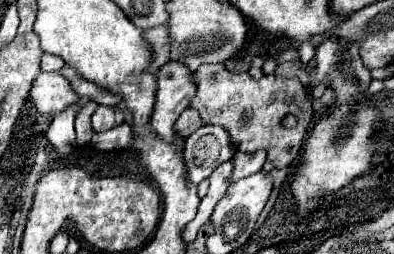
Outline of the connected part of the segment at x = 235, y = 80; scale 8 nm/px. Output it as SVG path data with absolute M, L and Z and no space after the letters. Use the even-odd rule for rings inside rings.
M222 63L202 65L196 73L196 97L192 99L192 107L200 111L200 117L206 125L222 125L228 129L230 139L236 143L240 151L258 151L266 149L268 159L276 163L276 167L288 167L300 151L304 141L308 123L314 115L312 99L308 97L308 89L296 77L274 77L264 75L262 79L252 79L248 73L232 73ZM290 113L298 117L298 125L294 129L286 129L282 125L282 117Z

